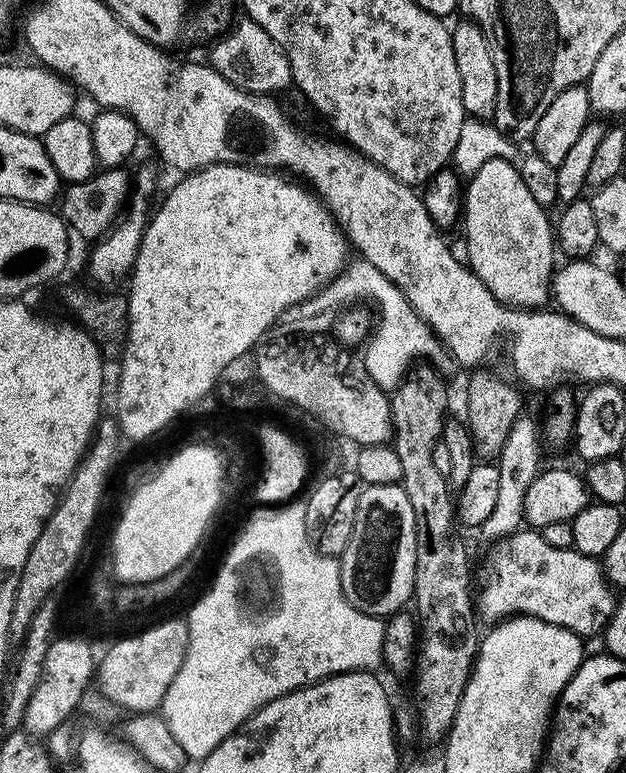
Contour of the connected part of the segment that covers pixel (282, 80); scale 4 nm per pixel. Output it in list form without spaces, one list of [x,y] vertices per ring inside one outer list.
[[[241,15],[239,19],[213,43],[217,44],[209,50],[207,63],[218,74],[222,74],[226,82],[238,86],[244,92],[255,92],[257,96],[272,96],[280,94],[276,92],[291,89],[293,82],[290,58],[286,58],[282,46],[278,46],[278,42],[274,42],[274,38],[270,38],[270,34],[266,34],[266,30],[258,26],[258,22],[245,15]]]

